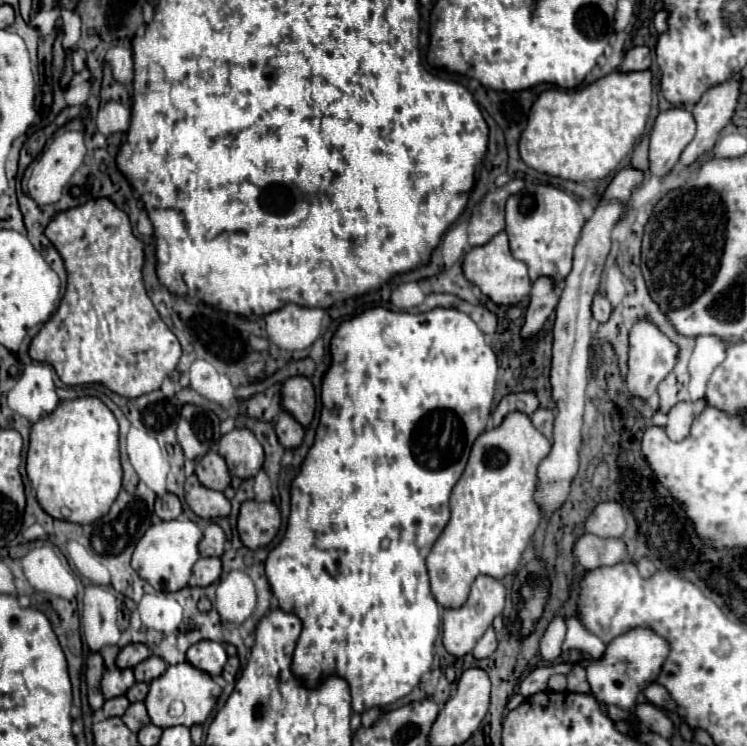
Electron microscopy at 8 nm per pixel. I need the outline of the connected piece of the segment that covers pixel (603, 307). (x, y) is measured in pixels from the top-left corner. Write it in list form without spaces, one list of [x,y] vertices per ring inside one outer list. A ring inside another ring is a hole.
[[[597,292],[595,298],[593,298],[593,318],[599,320],[599,322],[607,322],[609,316],[611,316],[611,310],[613,310],[613,306],[607,300],[607,296]]]

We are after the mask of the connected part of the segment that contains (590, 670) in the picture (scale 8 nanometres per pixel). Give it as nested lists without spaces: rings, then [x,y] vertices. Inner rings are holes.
[[[629,630],[623,636],[617,636],[605,650],[601,660],[595,660],[587,666],[587,682],[591,686],[591,696],[601,704],[613,704],[623,710],[635,706],[635,696],[639,690],[657,680],[661,666],[669,654],[669,644],[653,634],[653,630]]]

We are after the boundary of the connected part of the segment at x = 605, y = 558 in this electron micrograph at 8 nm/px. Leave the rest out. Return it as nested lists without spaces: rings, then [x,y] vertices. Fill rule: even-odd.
[[[583,534],[575,540],[573,556],[585,570],[593,570],[597,566],[613,566],[625,560],[627,550],[621,540],[605,540],[595,534]]]

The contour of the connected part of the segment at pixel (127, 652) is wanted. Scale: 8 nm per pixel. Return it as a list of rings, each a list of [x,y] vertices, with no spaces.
[[[127,644],[117,656],[117,666],[119,668],[133,668],[139,662],[147,660],[149,656],[151,656],[151,652],[145,644]]]

